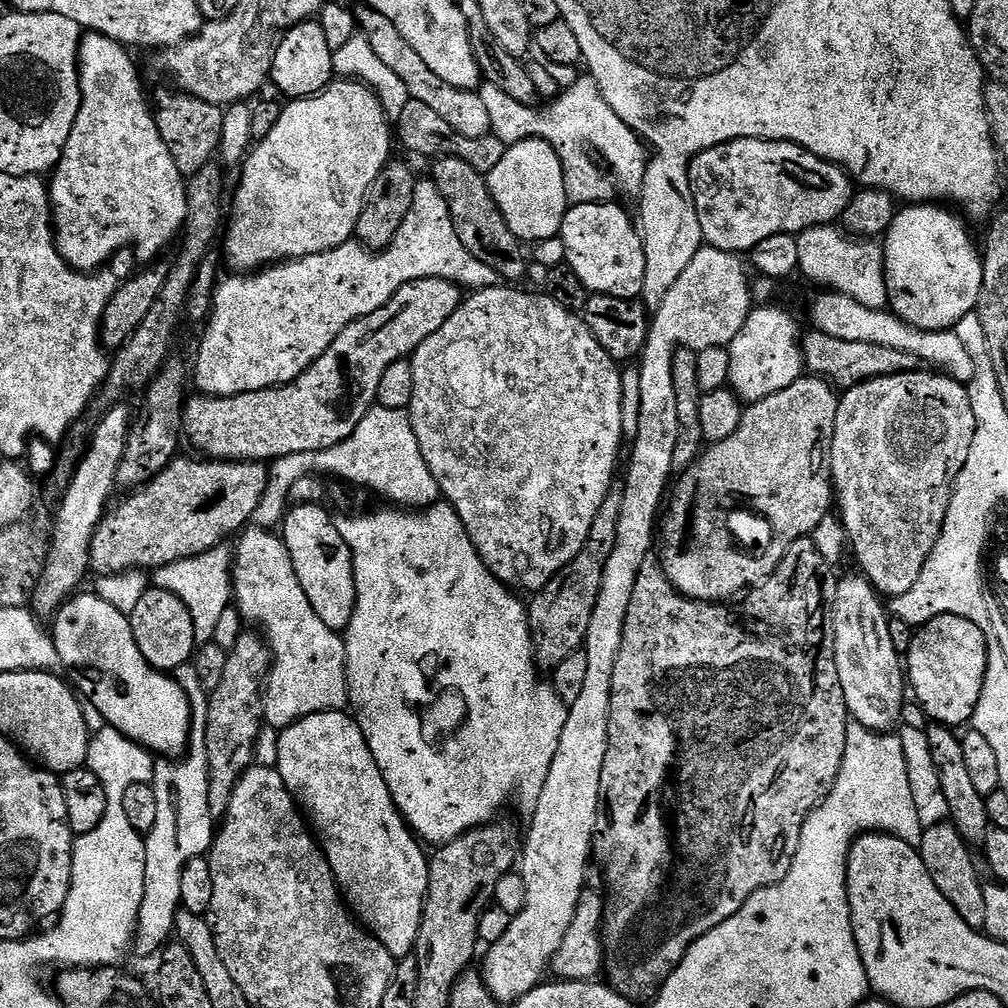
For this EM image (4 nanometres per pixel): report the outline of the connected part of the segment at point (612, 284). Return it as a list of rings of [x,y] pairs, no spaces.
[[[616,202],[571,205],[559,237],[565,243],[566,262],[582,278],[589,293],[635,300],[646,278],[644,238],[627,210],[618,205]]]

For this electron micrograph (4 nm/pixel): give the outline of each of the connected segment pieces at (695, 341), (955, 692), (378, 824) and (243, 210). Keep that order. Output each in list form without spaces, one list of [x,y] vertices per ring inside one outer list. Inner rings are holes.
[[[707,246],[694,254],[694,262],[670,286],[666,302],[651,317],[648,343],[642,353],[645,373],[656,372],[663,364],[671,365],[679,348],[690,348],[699,354],[707,348],[722,348],[732,343],[754,307],[754,284],[751,279],[748,281],[748,272],[740,260],[743,259],[735,252]]]
[[[939,616],[915,633],[906,655],[906,680],[929,721],[967,725],[978,706],[987,666],[988,647],[982,630],[966,618]]]
[[[347,711],[319,712],[283,729],[277,744],[275,767],[310,821],[349,909],[358,917],[359,923],[386,946],[389,954],[397,958],[411,957],[420,936],[424,899],[428,897],[430,860],[427,855],[424,857],[421,841],[396,809],[386,778],[382,778],[382,770],[378,770],[378,762],[374,762],[374,754],[370,754],[362,730]]]
[[[351,78],[337,79],[335,83],[325,88],[317,96],[296,98],[288,102],[288,105],[285,103],[278,120],[278,126],[265,140],[261,140],[255,145],[242,166],[244,177],[241,178],[240,189],[236,192],[236,205],[233,208],[231,205],[230,223],[227,225],[226,237],[222,242],[222,248],[224,244],[224,252],[228,255],[228,264],[232,267],[231,271],[236,274],[252,274],[265,266],[290,260],[301,260],[304,256],[321,256],[323,252],[331,252],[333,248],[340,248],[349,243],[356,236],[356,227],[360,221],[364,204],[368,200],[369,190],[382,174],[384,167],[393,159],[392,140],[394,144],[394,128],[389,121],[387,112],[384,111],[382,102],[371,88]]]

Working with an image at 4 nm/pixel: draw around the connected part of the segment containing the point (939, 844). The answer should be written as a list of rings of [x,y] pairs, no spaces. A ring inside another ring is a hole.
[[[951,822],[925,828],[924,837],[918,846],[922,862],[926,862],[926,870],[930,870],[930,878],[934,878],[934,886],[946,894],[950,906],[962,914],[962,922],[974,929],[983,929],[986,922],[985,881],[980,880],[980,872],[972,861],[973,849],[962,838],[962,834]]]

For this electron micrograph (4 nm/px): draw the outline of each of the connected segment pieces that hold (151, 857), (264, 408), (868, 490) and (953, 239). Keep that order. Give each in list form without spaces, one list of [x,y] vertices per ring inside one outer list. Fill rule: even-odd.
[[[193,731],[190,737],[190,747],[183,758],[177,759],[175,762],[157,763],[154,787],[158,794],[158,822],[154,826],[154,830],[147,833],[146,836],[144,849],[146,850],[148,885],[144,891],[144,904],[140,908],[140,922],[134,941],[135,955],[140,956],[152,956],[156,951],[157,955],[173,939],[176,930],[176,916],[182,911],[180,903],[182,870],[186,870],[190,861],[203,857],[214,843],[214,830],[212,832],[214,817],[210,810],[210,798],[208,797],[208,749],[203,731]]]
[[[437,276],[414,280],[402,286],[390,303],[342,330],[337,340],[293,384],[248,392],[233,398],[193,395],[184,405],[183,435],[187,443],[189,440],[200,451],[197,453],[214,460],[233,462],[273,462],[284,455],[300,454],[302,451],[330,450],[350,438],[350,434],[358,430],[362,418],[366,418],[366,414],[376,404],[378,386],[382,386],[382,374],[386,374],[394,362],[409,359],[418,345],[426,342],[430,334],[437,332],[460,309],[461,303],[462,289],[451,280]]]
[[[917,370],[914,372],[897,372],[893,371],[892,376],[876,376],[873,375],[867,380],[865,384],[856,384],[854,387],[847,389],[840,396],[840,405],[838,406],[838,418],[834,422],[834,438],[832,439],[832,483],[834,485],[834,496],[838,501],[838,512],[840,508],[840,520],[844,523],[844,532],[848,535],[848,540],[852,543],[852,552],[856,555],[856,560],[860,563],[859,571],[867,577],[869,583],[873,585],[881,597],[891,598],[894,596],[902,596],[908,590],[913,589],[914,584],[918,582],[918,578],[922,574],[922,570],[926,566],[926,562],[930,558],[934,546],[938,542],[938,538],[942,534],[942,526],[946,522],[946,514],[950,506],[950,498],[952,497],[952,490],[956,486],[956,479],[958,474],[962,474],[962,466],[966,466],[966,458],[970,458],[970,446],[974,446],[974,434],[976,433],[976,419],[974,418],[974,406],[970,406],[970,398],[968,397],[968,389],[958,380],[953,380],[947,374],[937,374],[932,370]]]
[[[936,202],[904,206],[897,211],[882,247],[888,308],[899,320],[923,332],[942,332],[955,329],[966,314],[977,311],[984,281],[984,257],[981,249],[976,249],[967,226],[951,207]]]

